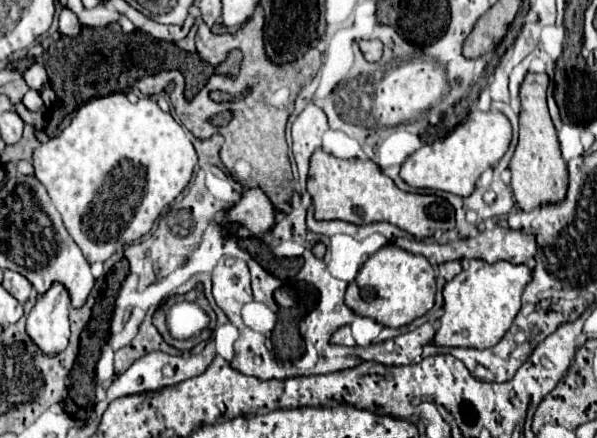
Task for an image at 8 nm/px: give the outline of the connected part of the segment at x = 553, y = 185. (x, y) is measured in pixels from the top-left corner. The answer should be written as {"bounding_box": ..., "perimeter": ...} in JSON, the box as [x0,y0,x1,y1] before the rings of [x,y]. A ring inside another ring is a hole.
{"bounding_box":[511,72,567,212],"perimeter":[[[529,72],[521,84],[521,112],[519,112],[519,144],[511,158],[511,190],[517,206],[525,212],[547,202],[561,202],[567,190],[567,166],[561,158],[557,132],[551,122],[545,92],[549,86],[547,74]]]}

